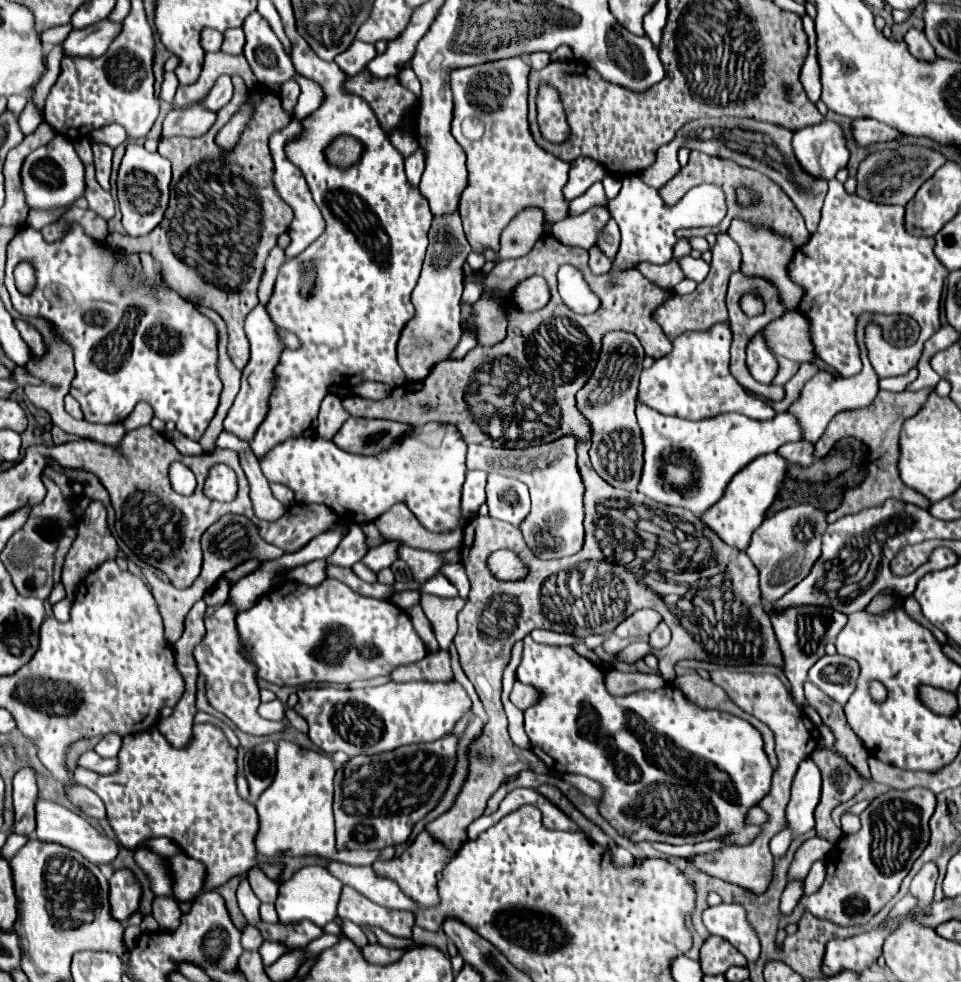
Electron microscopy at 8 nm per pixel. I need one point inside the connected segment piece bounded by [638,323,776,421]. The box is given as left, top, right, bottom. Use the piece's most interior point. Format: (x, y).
(693, 381)

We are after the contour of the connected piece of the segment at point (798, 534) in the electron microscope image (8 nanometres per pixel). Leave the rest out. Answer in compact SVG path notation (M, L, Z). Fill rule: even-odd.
M796 505L778 511L768 517L752 535L752 543L746 549L750 561L756 565L760 573L760 589L764 601L772 603L788 593L798 581L802 581L816 559L820 557L820 535L826 529L826 511L814 509L812 505ZM796 557L796 571L794 571Z

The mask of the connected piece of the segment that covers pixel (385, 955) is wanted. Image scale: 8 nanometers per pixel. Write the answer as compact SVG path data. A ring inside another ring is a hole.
M374 943L374 945L366 945L366 947L362 949L362 955L364 955L366 961L370 961L370 963L390 965L390 963L398 961L398 959L400 959L406 951L410 951L412 947L414 947L414 943L408 945L408 947L404 947L404 949L388 949L388 947L380 945L380 943Z

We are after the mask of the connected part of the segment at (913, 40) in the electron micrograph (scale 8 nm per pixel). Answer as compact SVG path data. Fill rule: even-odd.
M910 29L906 35L904 35L904 41L908 45L908 51L920 59L920 61L932 61L932 57L936 57L932 45L926 41L924 33L922 31L916 31L916 29Z

